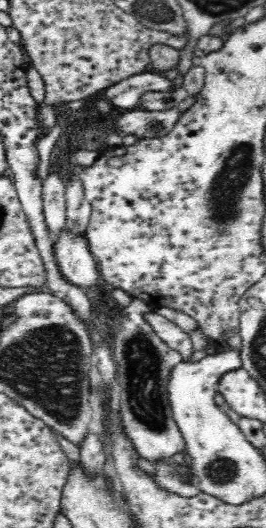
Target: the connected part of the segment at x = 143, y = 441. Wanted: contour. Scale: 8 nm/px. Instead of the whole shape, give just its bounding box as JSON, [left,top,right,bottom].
[110,299,186,463]

